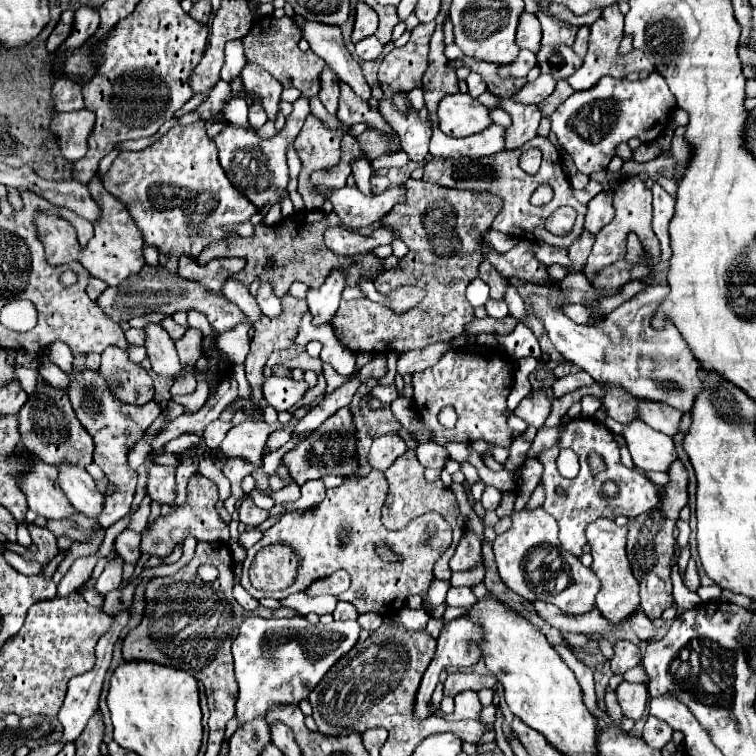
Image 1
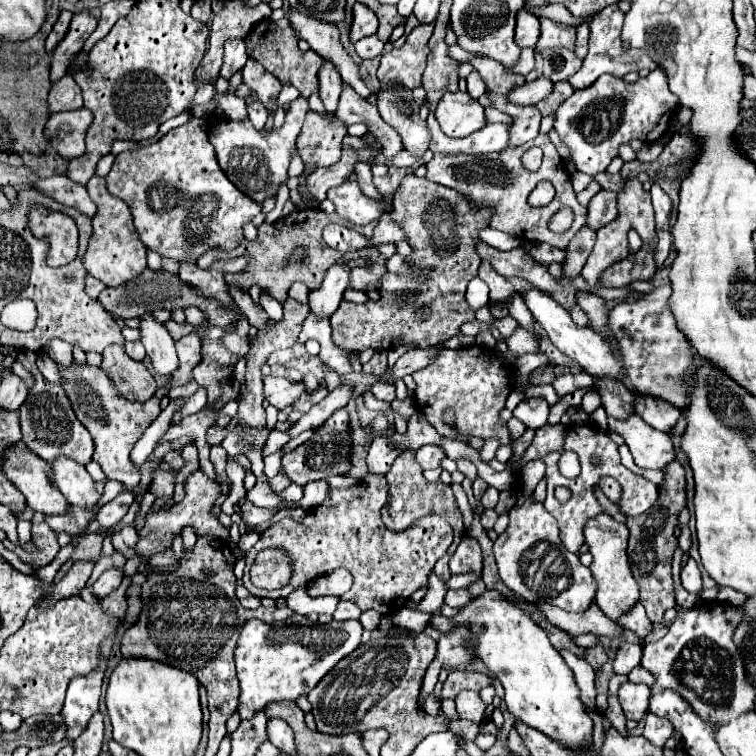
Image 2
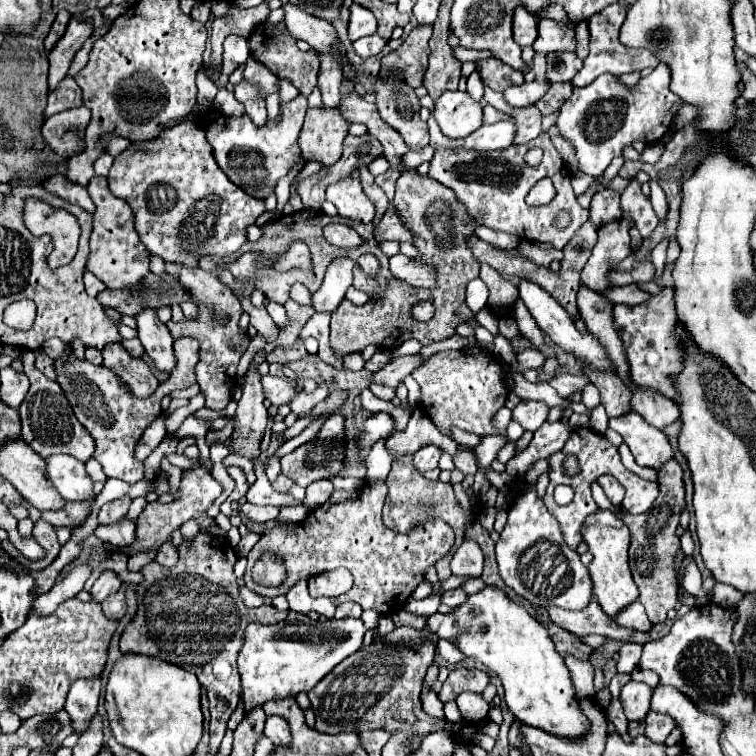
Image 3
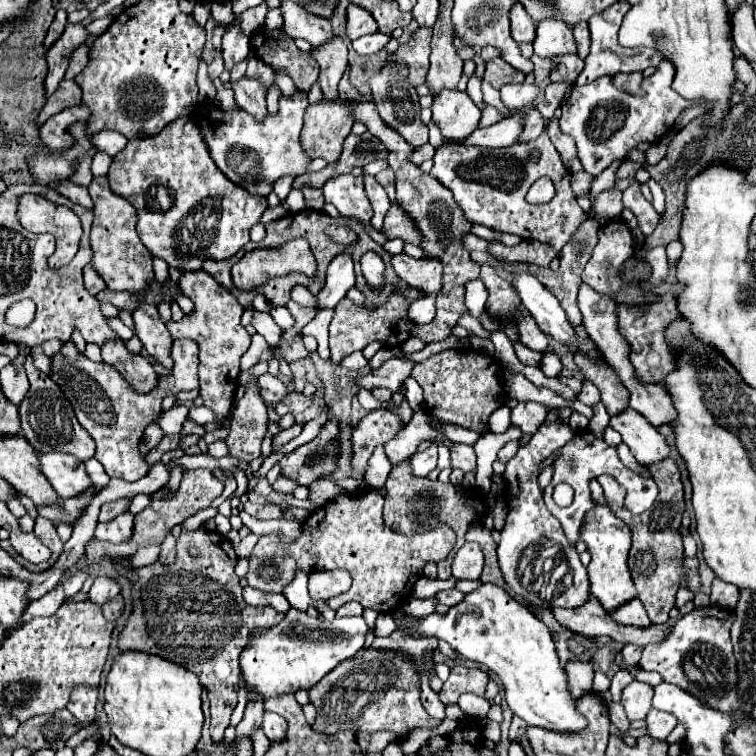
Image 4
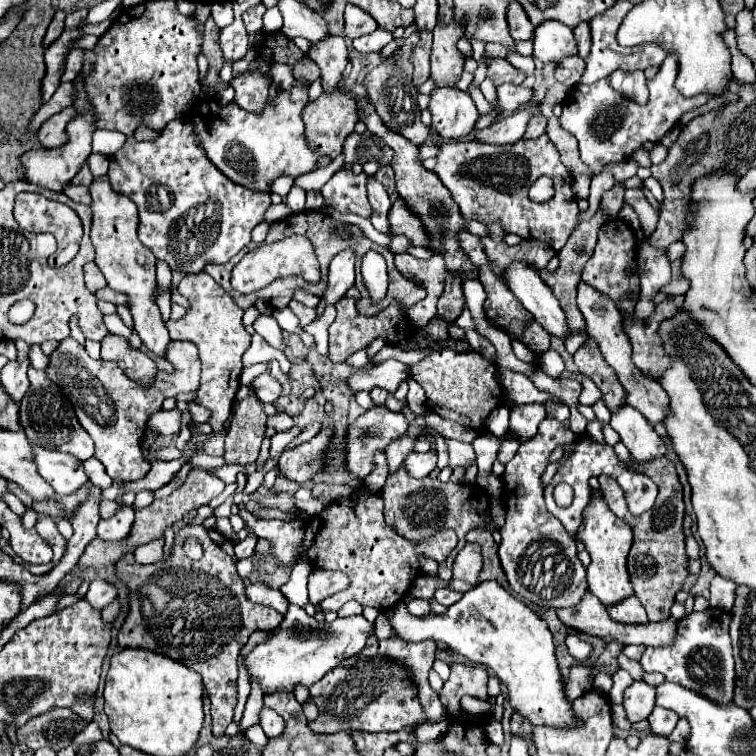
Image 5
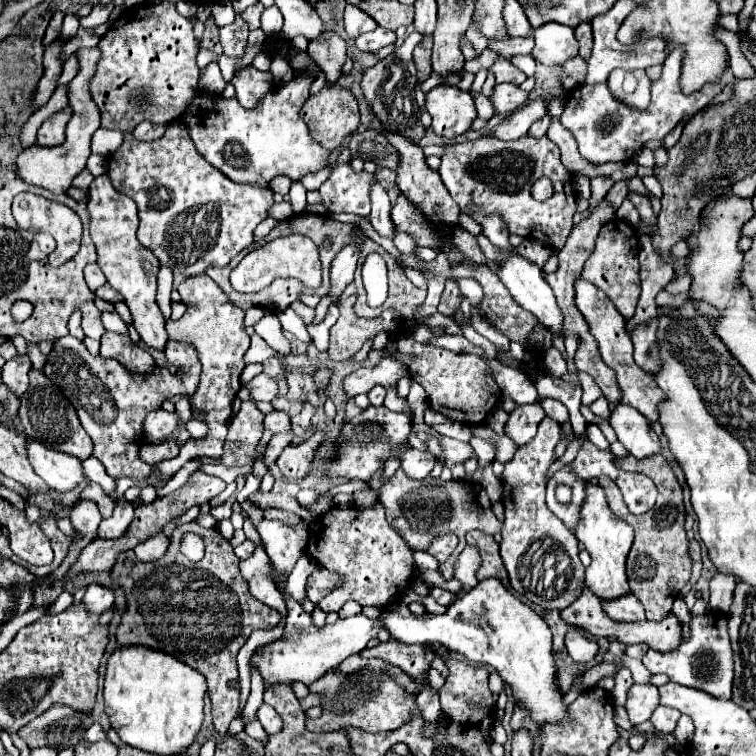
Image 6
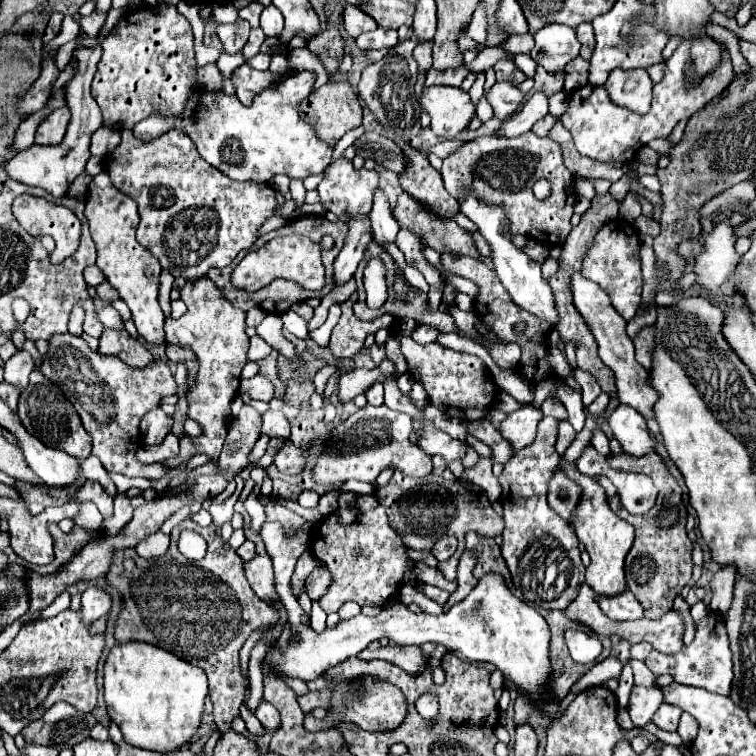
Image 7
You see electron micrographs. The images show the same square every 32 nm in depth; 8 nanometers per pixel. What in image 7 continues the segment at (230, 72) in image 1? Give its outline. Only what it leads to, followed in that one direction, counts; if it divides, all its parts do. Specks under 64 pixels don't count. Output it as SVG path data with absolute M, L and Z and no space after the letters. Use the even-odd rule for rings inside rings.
M210 16L210 22L216 28L216 34L218 34L218 38L220 38L222 46L224 46L224 52L236 54L236 52L242 50L242 46L248 40L248 34L250 34L250 24L246 20L238 18L232 24L220 24L220 22L214 20L214 16Z

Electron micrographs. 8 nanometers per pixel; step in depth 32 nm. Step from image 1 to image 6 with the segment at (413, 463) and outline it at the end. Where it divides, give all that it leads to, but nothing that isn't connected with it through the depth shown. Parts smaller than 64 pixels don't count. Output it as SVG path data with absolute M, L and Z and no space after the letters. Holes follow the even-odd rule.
M399 468L395 474L378 490L378 500L382 502L382 506L386 508L386 520L388 524L414 548L414 550L426 550L426 546L444 532L454 532L458 536L458 548L454 550L452 556L445 562L439 564L438 571L442 572L442 576L446 580L454 578L454 562L458 560L458 554L464 550L466 546L466 532L468 530L482 530L490 536L498 534L502 530L502 522L496 518L496 514L492 512L490 506L482 506L482 504L472 504L472 508L468 510L466 516L458 516L462 513L466 502L476 500L476 495L469 486L462 481L443 482L439 478L427 476L422 480L415 480L408 477L405 472Z

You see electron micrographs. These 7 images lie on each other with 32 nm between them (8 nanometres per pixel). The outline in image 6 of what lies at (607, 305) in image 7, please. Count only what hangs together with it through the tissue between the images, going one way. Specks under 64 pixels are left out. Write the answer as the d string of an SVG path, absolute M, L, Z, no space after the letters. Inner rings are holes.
M578 276L578 280L574 282L574 290L576 290L576 308L582 312L584 320L588 322L590 332L596 338L598 346L600 346L602 360L616 372L618 386L620 386L620 392L622 392L620 402L636 408L650 422L656 422L658 420L656 404L660 400L664 400L664 394L654 384L654 376L644 372L640 366L636 366L634 356L632 356L632 352L634 352L632 340L630 340L628 332L626 332L626 320L622 318L622 314L618 314L618 310L610 302L610 298L606 298L606 294L602 290L598 290L598 286L594 286L592 282L586 282L582 276Z

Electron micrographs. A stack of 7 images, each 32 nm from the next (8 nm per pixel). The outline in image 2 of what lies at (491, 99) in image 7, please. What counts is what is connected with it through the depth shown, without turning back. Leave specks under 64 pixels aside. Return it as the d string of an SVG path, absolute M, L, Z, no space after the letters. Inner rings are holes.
M538 78L534 82L526 82L522 86L516 86L506 94L506 98L516 106L530 106L538 104L542 98L546 98L552 92L552 82L548 78Z

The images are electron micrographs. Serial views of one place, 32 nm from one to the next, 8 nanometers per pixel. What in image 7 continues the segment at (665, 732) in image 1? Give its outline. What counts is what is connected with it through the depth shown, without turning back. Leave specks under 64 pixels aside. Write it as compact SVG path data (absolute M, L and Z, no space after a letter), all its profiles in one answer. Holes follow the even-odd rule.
M662 704L658 708L658 712L654 714L652 722L662 728L662 730L676 730L678 722L680 722L680 714L682 710L678 710L678 706L670 706L670 704Z

